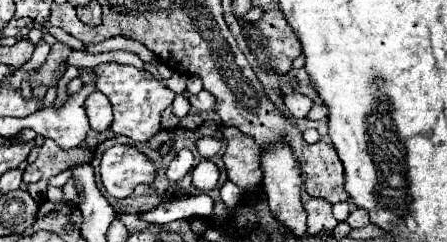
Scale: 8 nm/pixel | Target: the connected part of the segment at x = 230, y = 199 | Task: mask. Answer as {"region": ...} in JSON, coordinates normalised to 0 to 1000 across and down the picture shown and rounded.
{"region":[[[508,744],[503,760],[499,760],[499,777],[494,777],[494,826],[503,835],[503,851],[512,860],[526,860],[526,843],[539,826],[539,810],[544,810],[544,785],[530,769],[530,760],[521,760],[517,744]]]}

